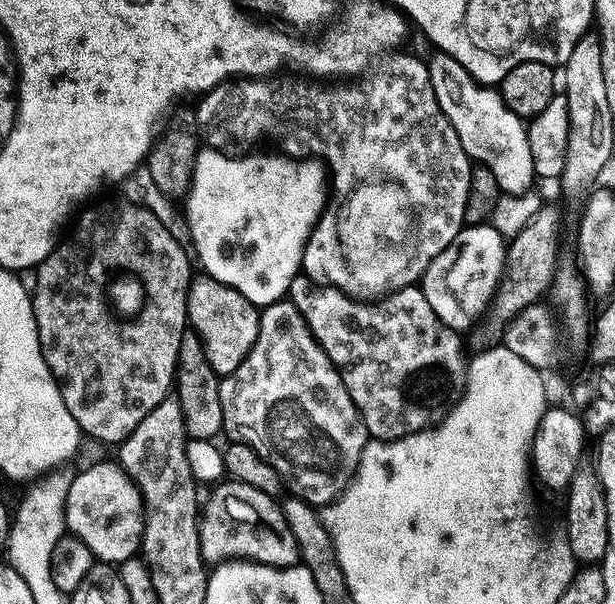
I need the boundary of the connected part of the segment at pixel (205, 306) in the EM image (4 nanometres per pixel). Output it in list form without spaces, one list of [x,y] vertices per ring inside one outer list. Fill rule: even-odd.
[[[206,273],[200,276],[200,279],[198,276],[191,280],[195,291],[191,288],[187,291],[187,321],[205,345],[209,365],[213,365],[213,369],[222,377],[233,373],[233,369],[245,361],[249,349],[253,349],[259,332],[260,308],[241,297],[241,293],[235,295],[237,289],[218,283]]]

